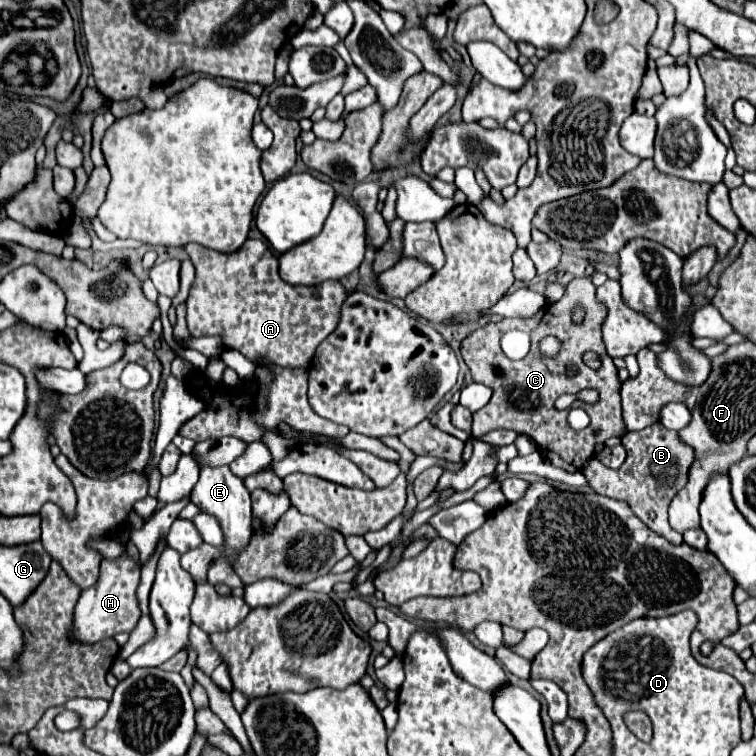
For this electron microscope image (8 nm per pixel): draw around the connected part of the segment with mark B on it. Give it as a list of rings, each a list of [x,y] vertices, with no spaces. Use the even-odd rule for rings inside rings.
[[[659,422],[639,432],[627,432],[623,436],[623,446],[627,450],[627,460],[617,470],[607,468],[595,458],[585,462],[581,472],[587,476],[589,486],[601,496],[623,500],[643,524],[647,524],[655,534],[667,538],[671,544],[683,544],[683,536],[675,532],[667,522],[667,508],[675,494],[687,484],[689,468],[695,460],[695,450],[675,432],[663,428]],[[649,512],[655,512],[655,520],[649,518]]]

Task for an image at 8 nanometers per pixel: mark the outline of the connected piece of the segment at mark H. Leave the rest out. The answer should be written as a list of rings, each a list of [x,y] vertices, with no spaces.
[[[127,554],[117,560],[105,558],[97,584],[93,588],[83,590],[75,606],[77,638],[83,642],[99,642],[103,638],[113,638],[115,634],[121,632],[133,632],[133,628],[141,618],[141,610],[137,602],[139,578],[141,578],[141,570]]]

